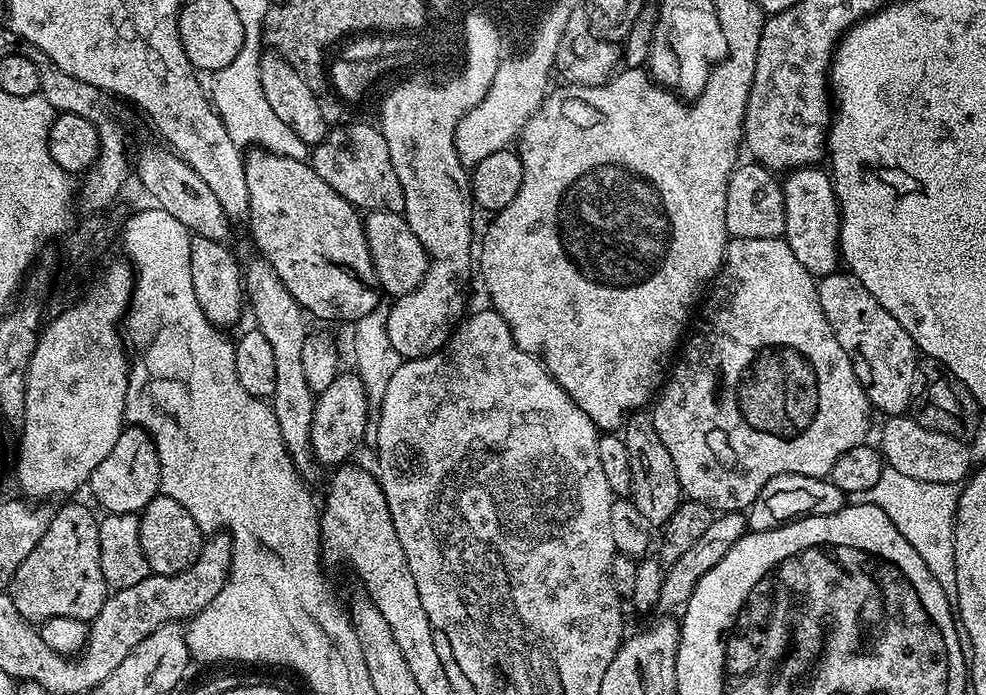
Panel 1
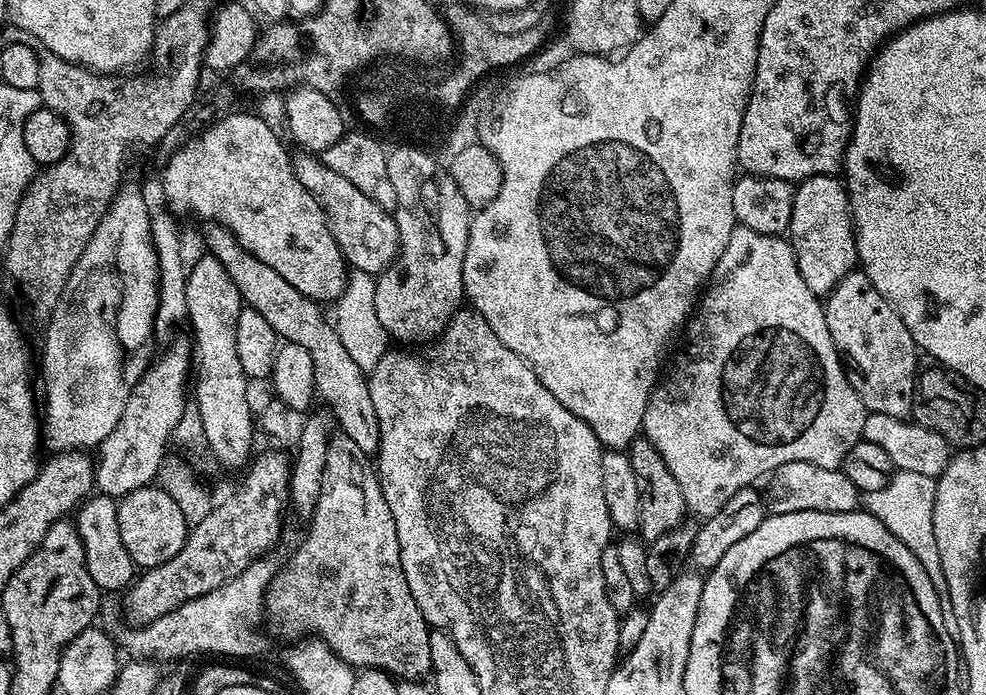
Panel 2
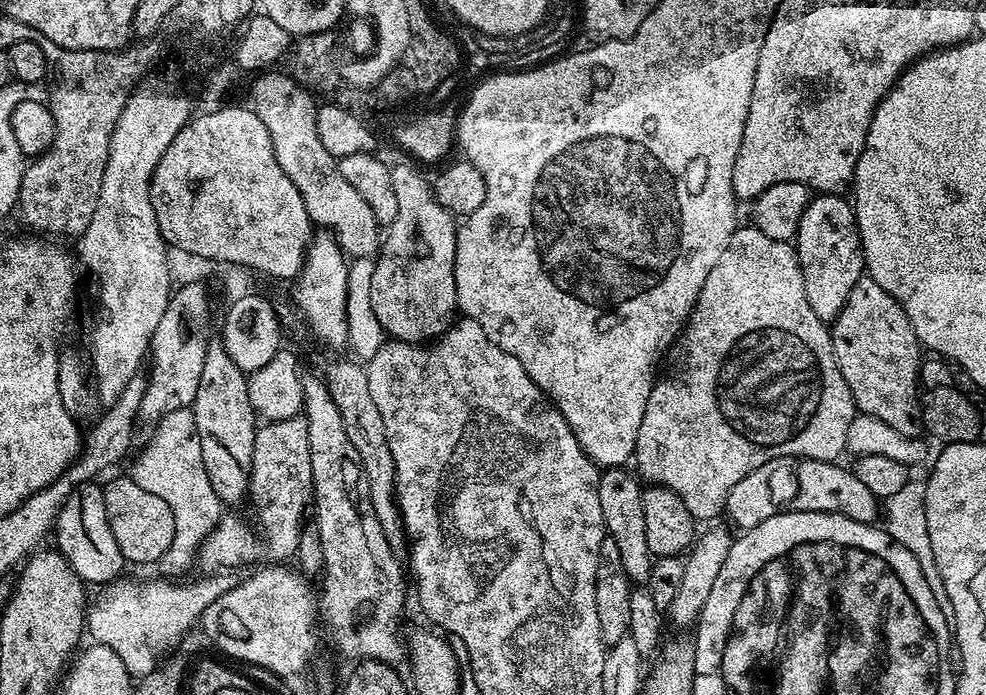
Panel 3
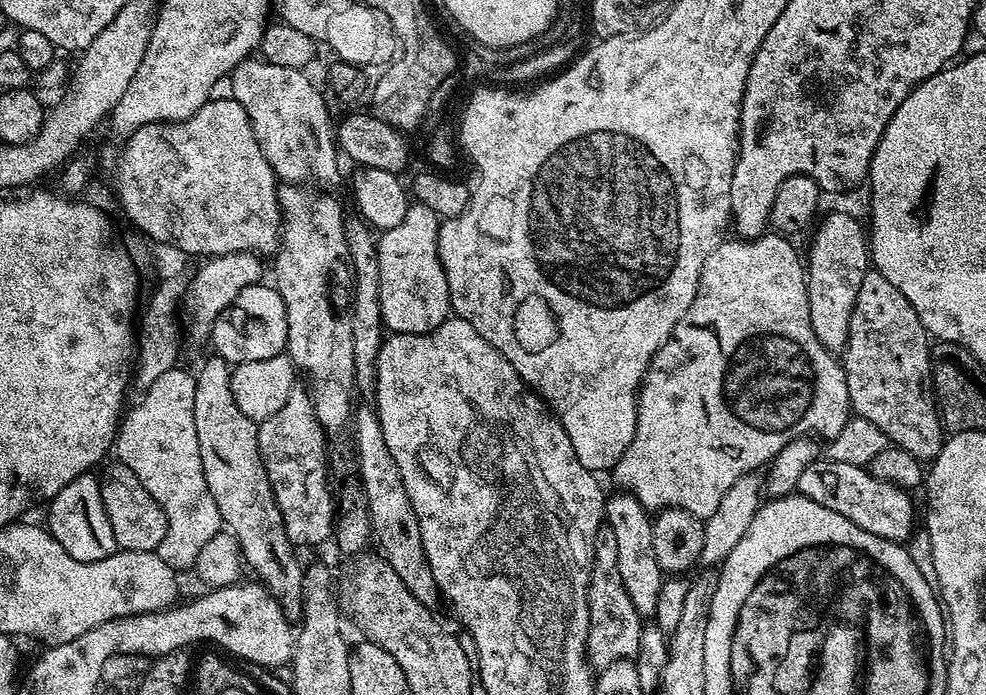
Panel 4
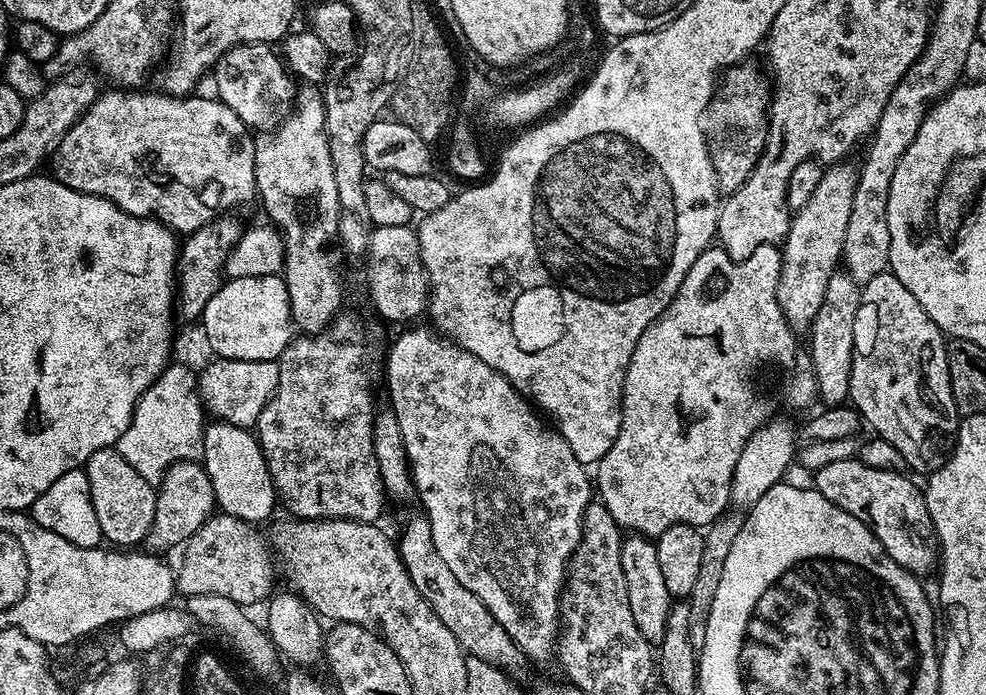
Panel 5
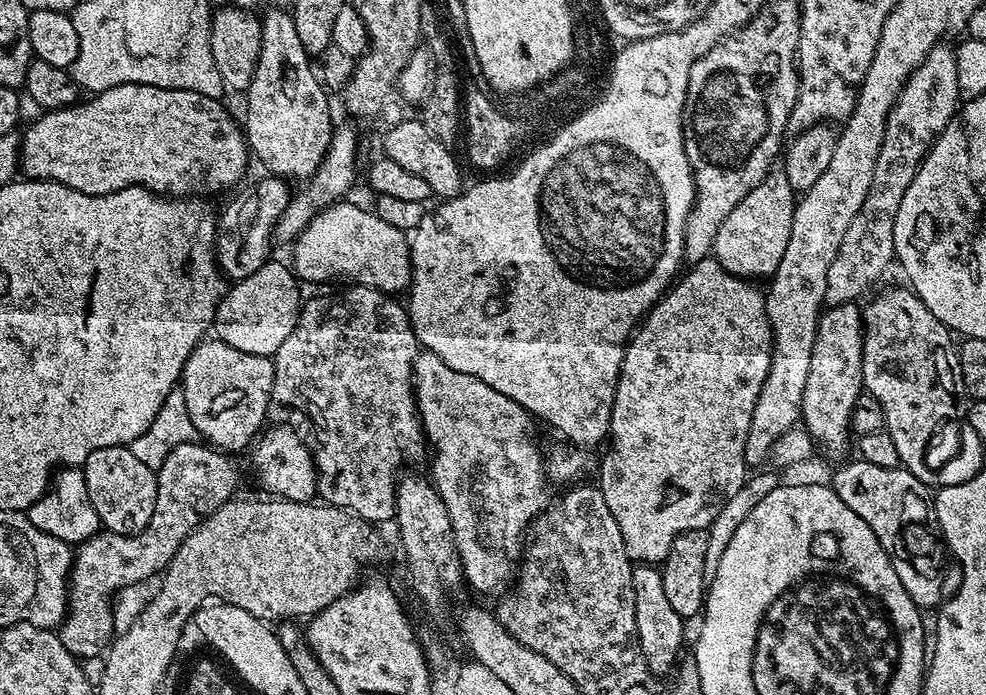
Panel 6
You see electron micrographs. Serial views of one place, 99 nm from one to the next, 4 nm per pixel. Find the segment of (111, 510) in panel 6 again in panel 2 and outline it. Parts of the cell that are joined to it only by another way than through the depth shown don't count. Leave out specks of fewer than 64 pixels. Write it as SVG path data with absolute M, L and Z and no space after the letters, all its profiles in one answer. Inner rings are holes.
M161 486L139 488L119 497L116 509L122 546L126 546L126 554L130 554L137 569L147 570L154 566L162 566L162 562L170 562L170 558L174 558L174 554L182 550L190 525L183 517L181 507L174 502L166 489Z

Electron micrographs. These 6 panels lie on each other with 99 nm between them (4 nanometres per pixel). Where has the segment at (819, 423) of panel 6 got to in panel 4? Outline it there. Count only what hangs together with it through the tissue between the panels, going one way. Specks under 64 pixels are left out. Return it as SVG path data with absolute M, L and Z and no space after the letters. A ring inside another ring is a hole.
M832 212L820 225L815 225L812 245L806 252L806 279L810 302L810 326L818 334L818 342L833 354L843 353L848 345L850 318L858 298L858 286L870 271L870 248L866 243L866 228L848 212Z

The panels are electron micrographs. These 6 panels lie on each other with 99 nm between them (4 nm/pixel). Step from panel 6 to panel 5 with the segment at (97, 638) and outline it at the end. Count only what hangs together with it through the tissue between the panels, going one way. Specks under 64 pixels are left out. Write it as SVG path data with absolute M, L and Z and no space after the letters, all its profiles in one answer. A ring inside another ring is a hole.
M184 461L172 466L158 485L156 513L148 531L146 548L149 553L164 554L167 548L179 549L217 511L216 494L203 463Z

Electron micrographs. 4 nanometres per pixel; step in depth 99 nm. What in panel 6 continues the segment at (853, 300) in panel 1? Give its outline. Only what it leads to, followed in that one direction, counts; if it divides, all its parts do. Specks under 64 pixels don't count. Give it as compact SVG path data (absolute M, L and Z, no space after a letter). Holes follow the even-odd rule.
M911 287L888 288L880 292L868 308L863 309L864 345L862 346L862 378L864 392L872 396L884 415L883 431L890 434L898 449L902 467L925 486L932 486L938 478L935 471L929 471L924 455L931 436L948 421L959 421L966 412L966 393L960 369L960 354L957 345L952 345L953 333L919 300Z

